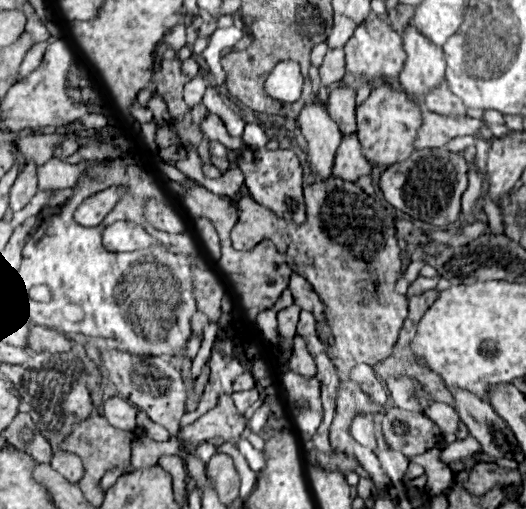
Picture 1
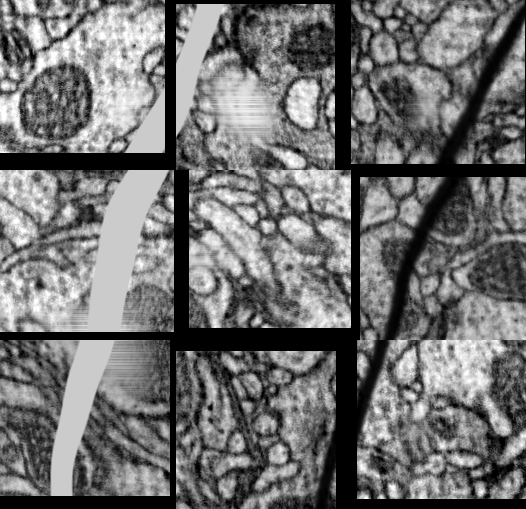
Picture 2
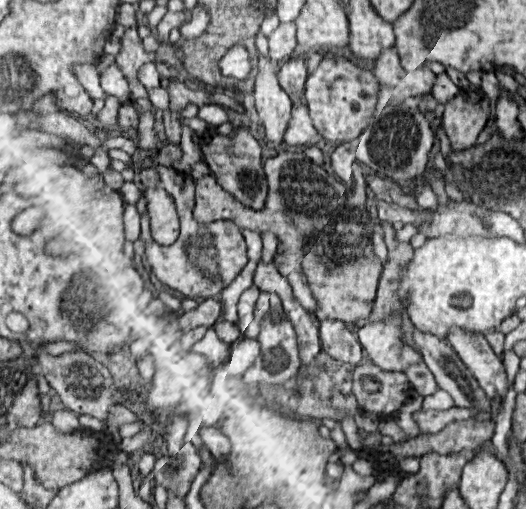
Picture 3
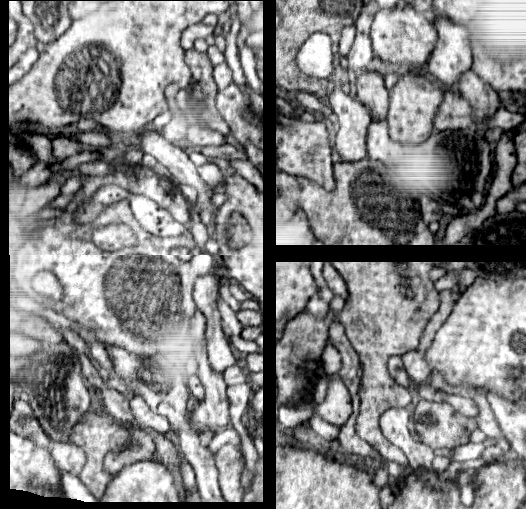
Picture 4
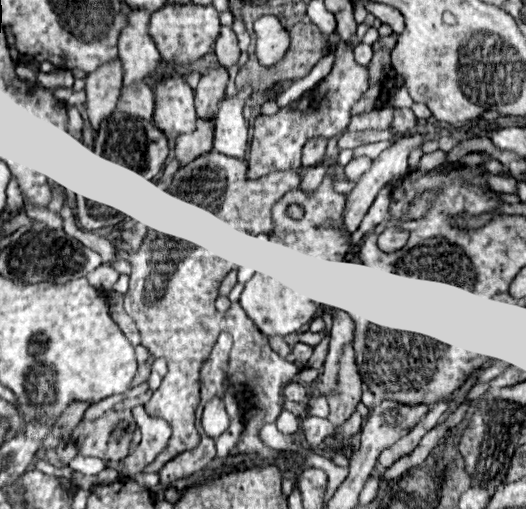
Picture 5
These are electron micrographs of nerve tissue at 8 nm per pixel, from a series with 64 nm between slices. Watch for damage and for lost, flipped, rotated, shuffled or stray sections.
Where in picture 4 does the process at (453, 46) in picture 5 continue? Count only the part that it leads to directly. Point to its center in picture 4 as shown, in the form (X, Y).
(113, 67)

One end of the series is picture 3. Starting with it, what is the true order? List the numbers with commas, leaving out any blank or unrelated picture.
3, 1, 4, 5, 2

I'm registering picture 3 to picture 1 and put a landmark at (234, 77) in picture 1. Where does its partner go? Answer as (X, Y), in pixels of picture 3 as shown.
(187, 56)

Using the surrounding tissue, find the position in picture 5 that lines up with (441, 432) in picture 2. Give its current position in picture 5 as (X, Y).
(117, 437)

